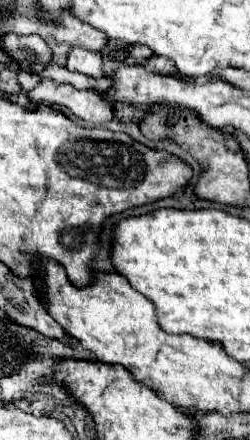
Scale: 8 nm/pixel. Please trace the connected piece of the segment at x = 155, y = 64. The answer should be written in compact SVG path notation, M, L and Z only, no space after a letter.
M153 56L149 60L143 60L139 64L145 64L145 68L153 70L153 72L167 72L167 74L179 74L177 68L173 68L173 64L169 64L169 60L161 60L159 56Z

